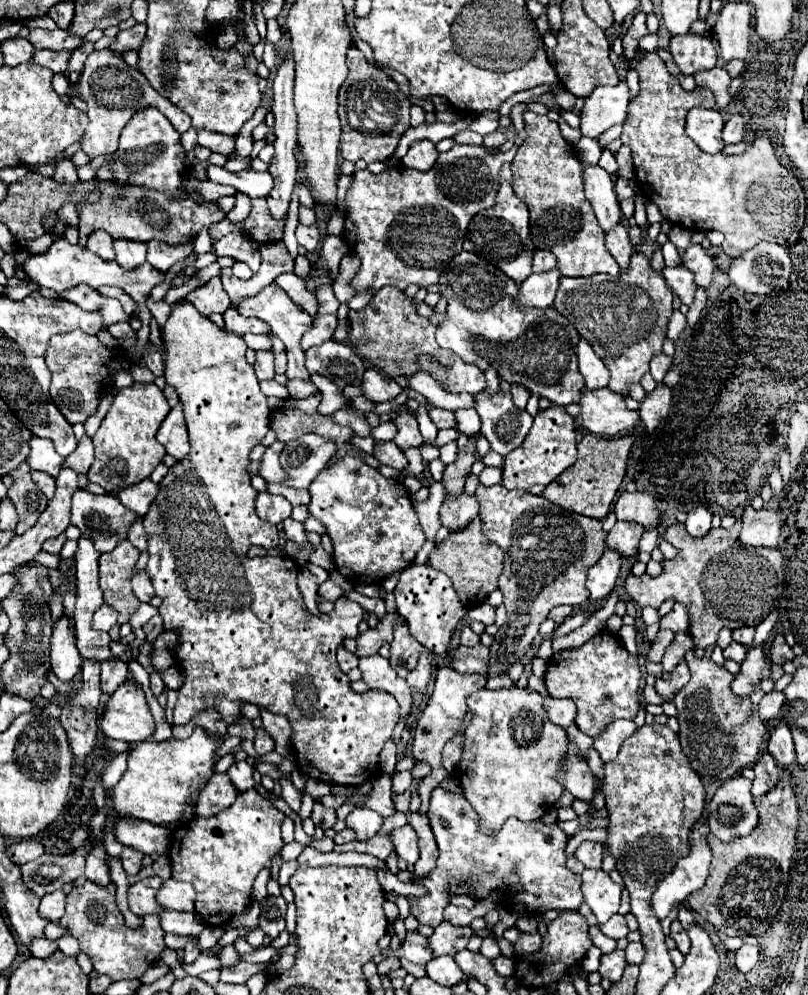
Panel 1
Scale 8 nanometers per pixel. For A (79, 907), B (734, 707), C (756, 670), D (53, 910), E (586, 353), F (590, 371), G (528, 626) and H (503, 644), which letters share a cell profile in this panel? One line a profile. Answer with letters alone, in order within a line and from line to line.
A
B
C
D
E F
G H

